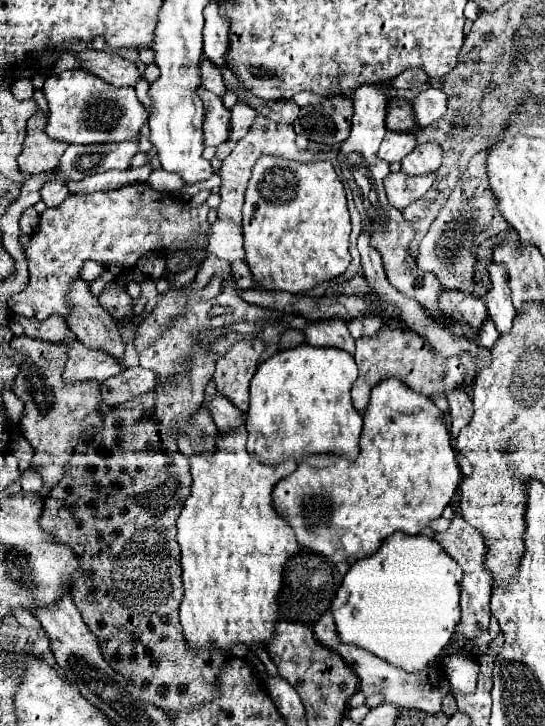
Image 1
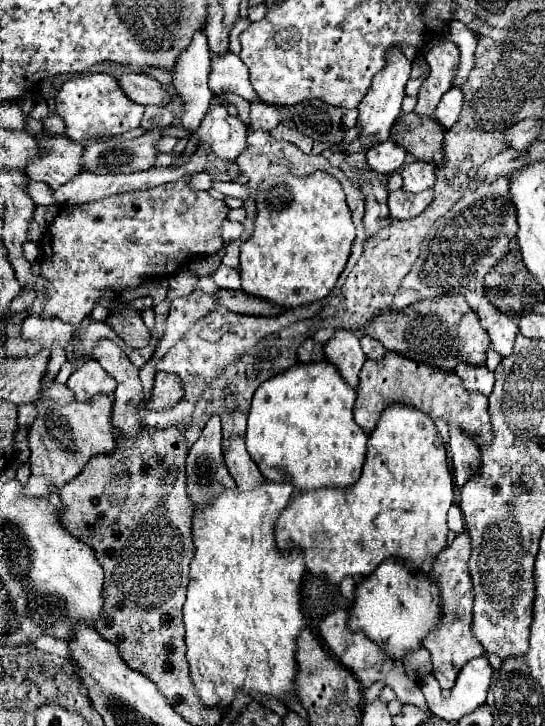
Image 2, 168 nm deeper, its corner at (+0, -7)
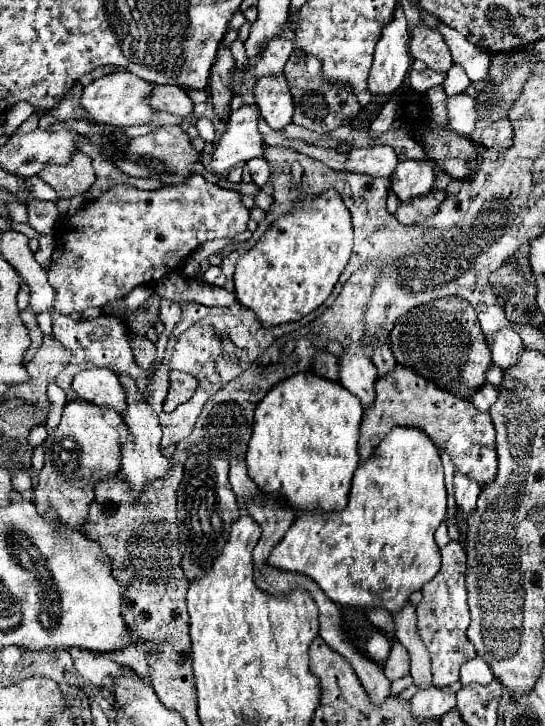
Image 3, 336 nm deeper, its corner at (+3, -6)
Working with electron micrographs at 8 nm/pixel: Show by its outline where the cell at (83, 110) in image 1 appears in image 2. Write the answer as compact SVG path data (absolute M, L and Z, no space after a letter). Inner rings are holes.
M89 74L77 76L65 82L57 94L57 114L65 120L65 136L73 142L87 142L105 136L125 134L127 130L139 128L145 108L131 102L125 92L119 88L117 78L109 74Z

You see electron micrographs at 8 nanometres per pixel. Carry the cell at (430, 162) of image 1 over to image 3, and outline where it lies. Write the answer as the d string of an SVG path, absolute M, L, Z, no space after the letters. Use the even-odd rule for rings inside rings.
M402 161L390 177L392 191L400 201L426 195L434 185L434 169L428 161Z

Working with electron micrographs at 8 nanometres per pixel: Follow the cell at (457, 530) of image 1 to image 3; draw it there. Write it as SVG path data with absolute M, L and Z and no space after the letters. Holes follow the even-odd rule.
M450 541L442 549L442 567L434 579L430 579L422 587L422 601L418 603L418 635L432 657L432 681L436 687L452 685L458 681L458 671L462 663L476 655L474 645L466 637L466 629L470 625L470 613L466 605L466 553L460 541Z

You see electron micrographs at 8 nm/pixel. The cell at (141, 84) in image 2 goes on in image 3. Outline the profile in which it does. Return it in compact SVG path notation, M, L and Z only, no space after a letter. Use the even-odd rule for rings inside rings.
M152 83L152 93L148 95L148 105L156 111L168 111L180 117L192 115L192 101L186 91L178 85L156 85Z

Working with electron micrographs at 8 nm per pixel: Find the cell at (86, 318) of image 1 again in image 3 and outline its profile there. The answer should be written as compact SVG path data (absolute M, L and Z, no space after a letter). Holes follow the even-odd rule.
M120 373L118 375L124 391L126 391L126 411L122 415L124 419L124 425L126 429L130 431L130 435L134 437L134 441L130 443L124 443L122 445L122 473L126 475L128 483L132 485L132 489L140 491L142 487L146 487L150 481L154 479L160 479L168 473L170 469L170 461L162 455L160 451L160 437L162 437L162 429L160 429L160 423L158 423L158 415L152 411L152 407L146 403L146 397L142 395L142 391L138 389L136 381L126 375L126 373Z

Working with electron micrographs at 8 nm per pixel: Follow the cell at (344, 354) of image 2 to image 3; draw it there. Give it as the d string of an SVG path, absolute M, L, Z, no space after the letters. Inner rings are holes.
M360 341L344 345L344 353L338 359L340 367L340 383L356 395L364 407L374 401L374 381L378 379L378 371L370 357L366 357Z

